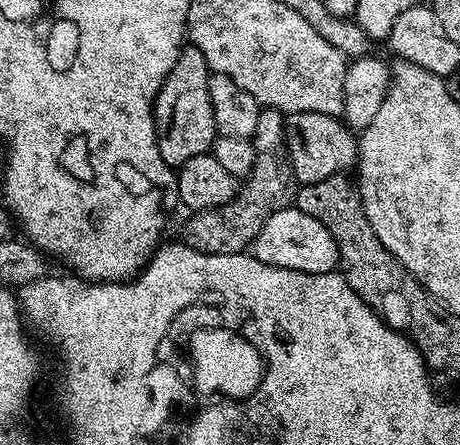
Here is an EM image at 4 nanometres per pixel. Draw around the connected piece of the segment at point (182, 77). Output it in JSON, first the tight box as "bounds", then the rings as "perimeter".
{"bounds":[153,45,217,169],"perimeter":[[[192,45],[182,46],[175,65],[171,65],[171,73],[167,73],[167,81],[157,94],[153,106],[153,119],[157,122],[157,144],[159,153],[163,153],[163,161],[174,169],[179,169],[191,157],[206,154],[217,138],[215,113],[211,109],[211,93],[209,92],[209,66],[203,53]]]}

